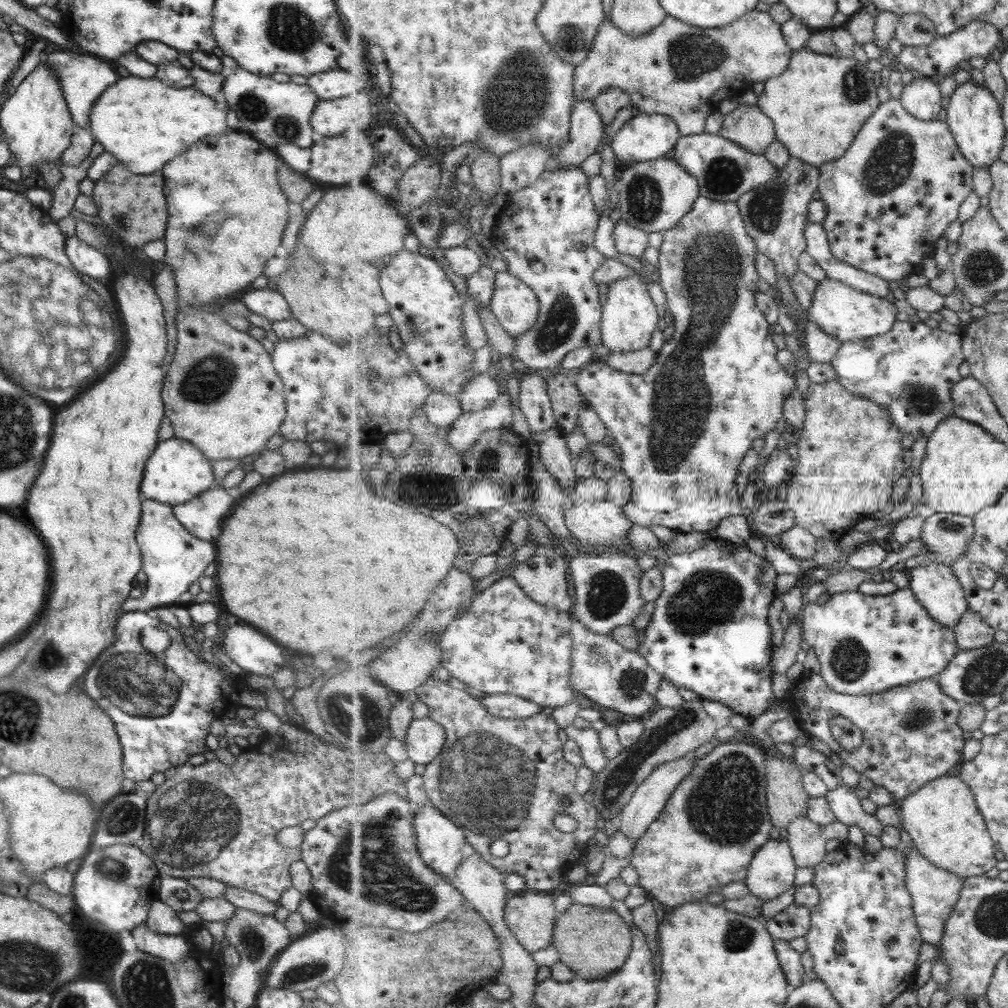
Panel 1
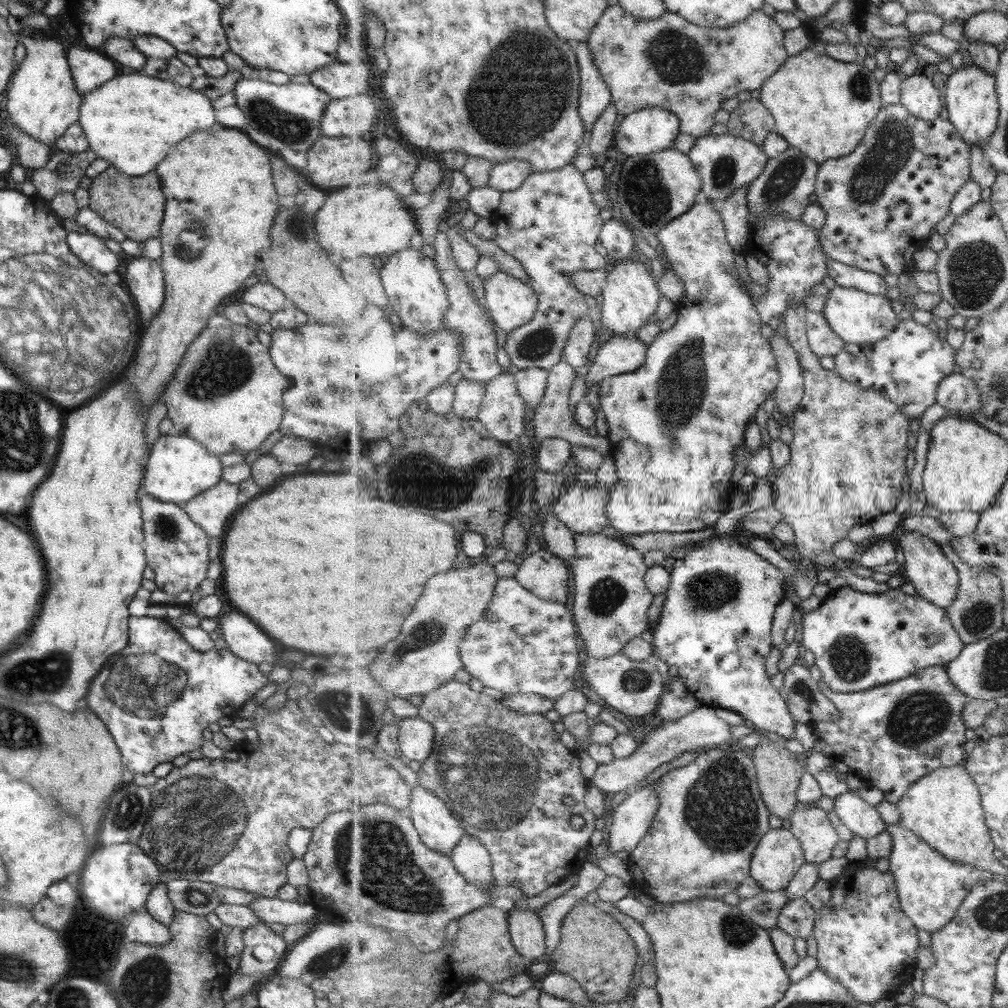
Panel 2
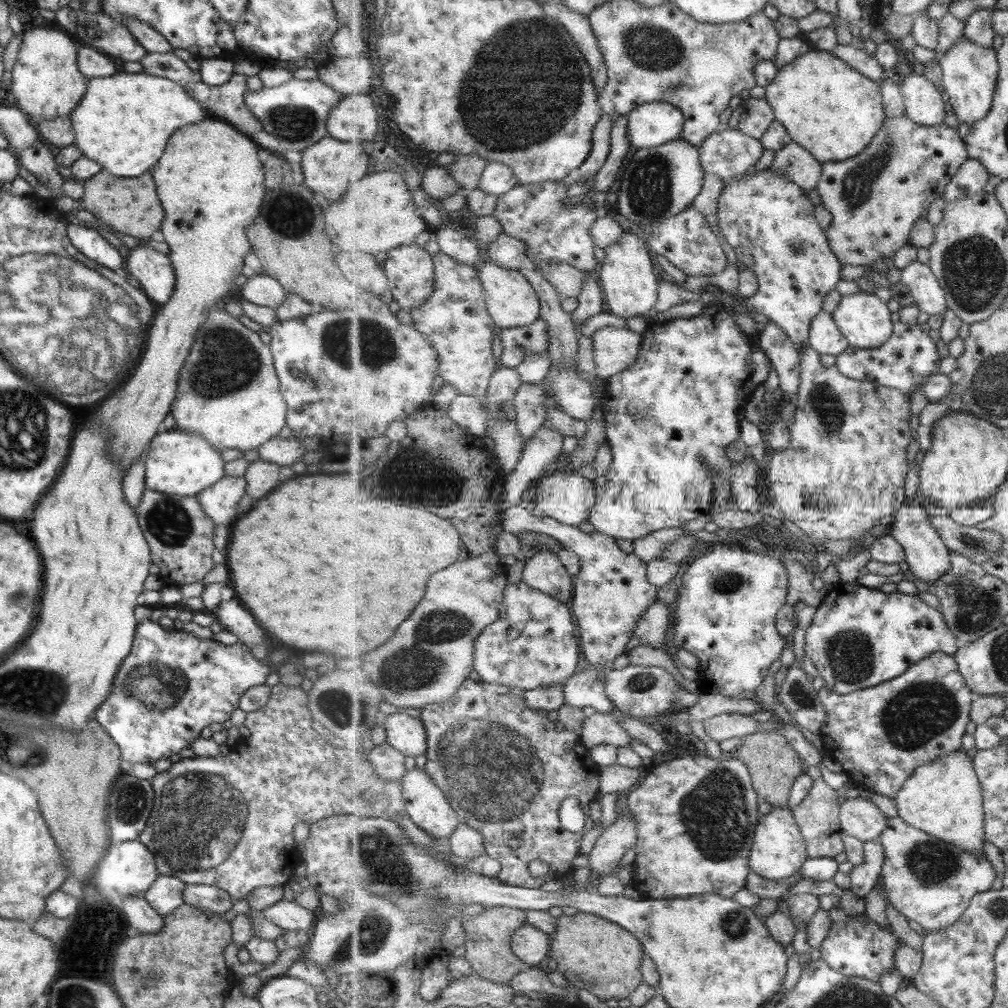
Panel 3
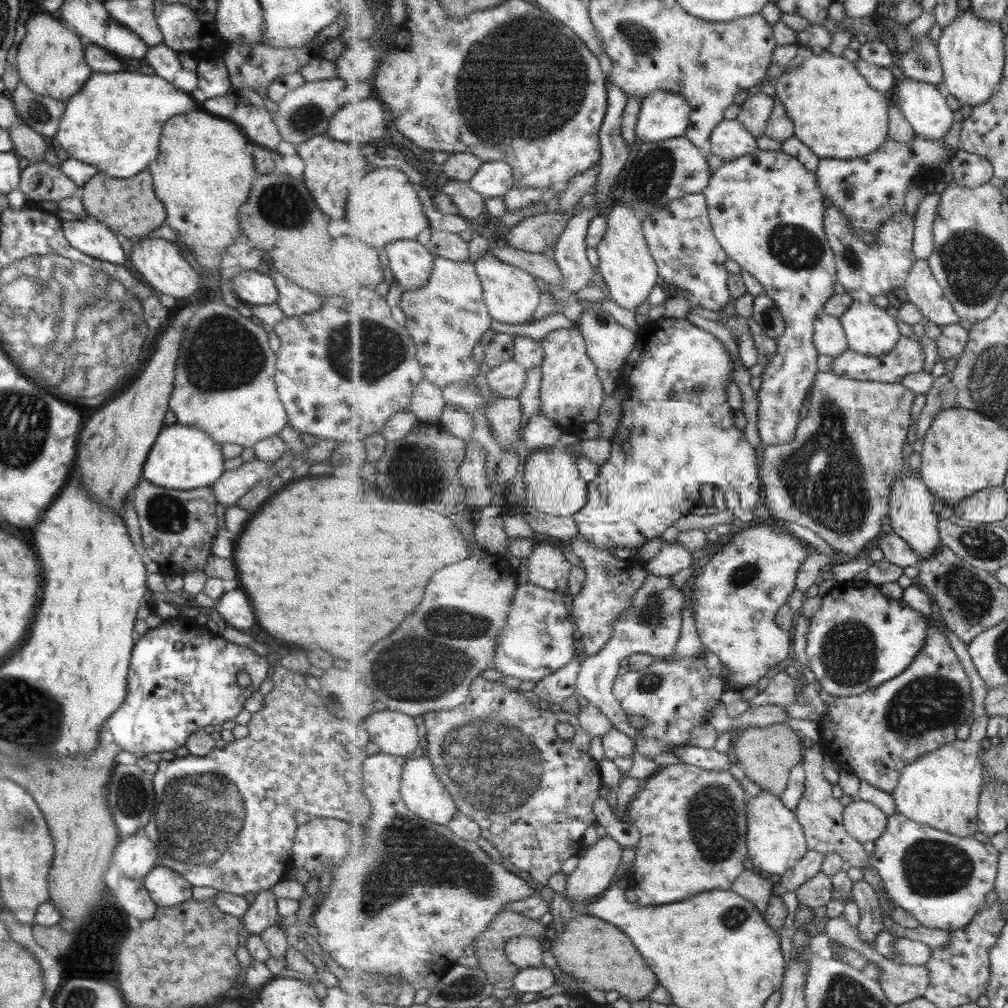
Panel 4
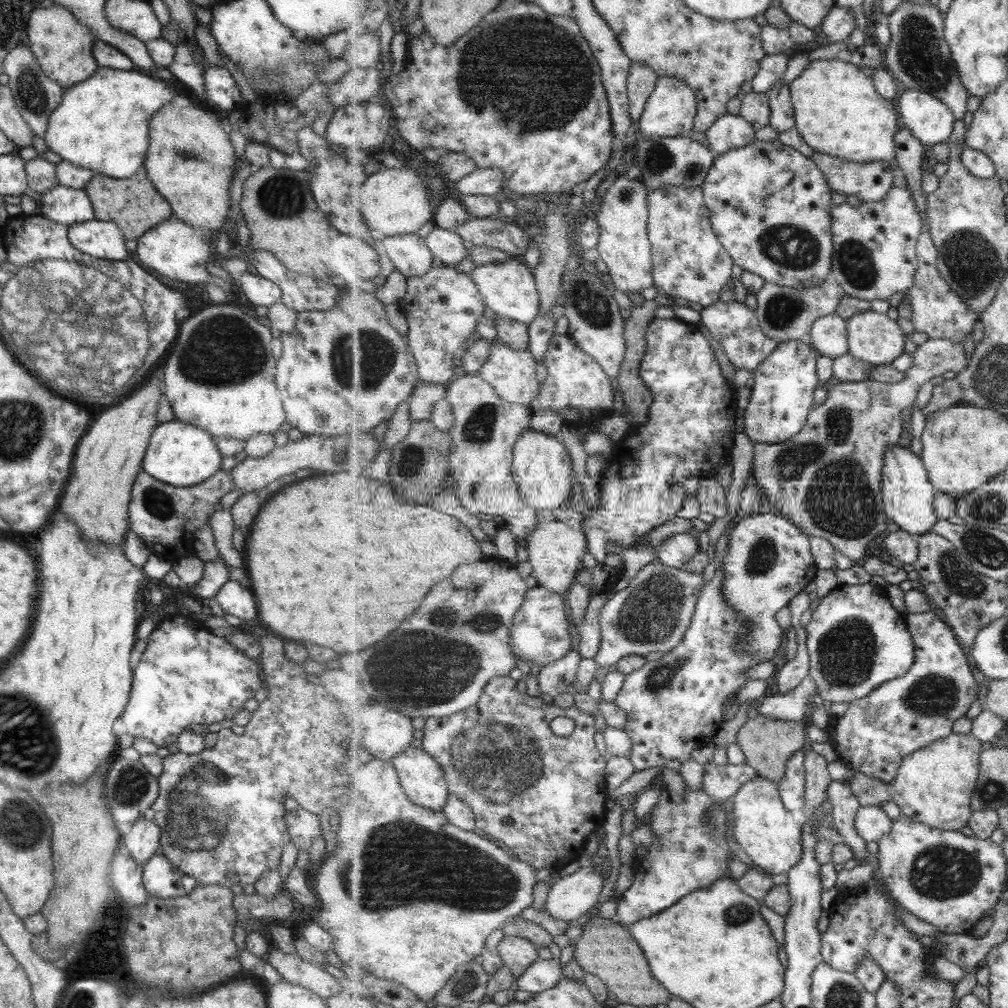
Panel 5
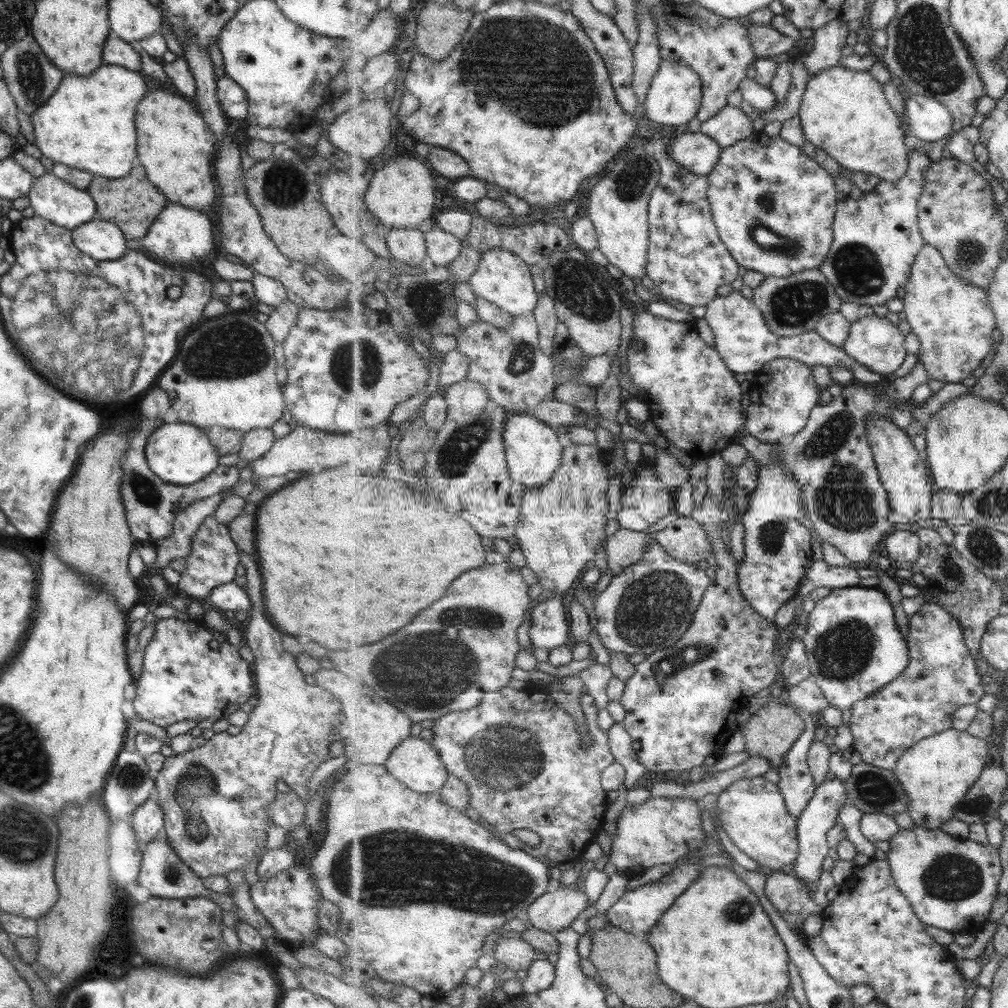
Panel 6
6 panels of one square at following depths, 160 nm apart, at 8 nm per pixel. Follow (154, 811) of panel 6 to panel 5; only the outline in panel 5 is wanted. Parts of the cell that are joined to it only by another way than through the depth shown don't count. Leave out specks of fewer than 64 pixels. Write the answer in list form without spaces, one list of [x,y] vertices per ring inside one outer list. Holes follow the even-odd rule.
[[[151,808],[145,810],[131,825],[129,832],[120,837],[120,846],[124,847],[125,851],[128,852],[129,858],[132,858],[133,862],[141,867],[160,848],[158,845],[160,830],[153,824],[153,813]]]

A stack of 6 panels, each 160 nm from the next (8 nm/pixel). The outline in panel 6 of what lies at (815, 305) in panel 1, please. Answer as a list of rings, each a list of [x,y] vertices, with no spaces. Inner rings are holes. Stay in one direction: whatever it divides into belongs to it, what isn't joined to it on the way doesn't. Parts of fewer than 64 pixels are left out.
[[[868,316],[860,318],[857,322],[852,322],[852,329],[848,340],[843,346],[845,352],[857,362],[869,367],[873,372],[889,376],[901,368],[905,362],[908,350],[906,349],[906,336],[903,336],[897,325],[890,322],[886,317]]]

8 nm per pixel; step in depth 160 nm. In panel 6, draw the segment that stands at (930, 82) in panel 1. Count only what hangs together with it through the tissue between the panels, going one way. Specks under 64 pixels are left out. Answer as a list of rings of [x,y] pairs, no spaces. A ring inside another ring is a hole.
[[[912,93],[906,100],[911,133],[919,140],[937,142],[953,132],[955,120],[948,106],[937,99]]]

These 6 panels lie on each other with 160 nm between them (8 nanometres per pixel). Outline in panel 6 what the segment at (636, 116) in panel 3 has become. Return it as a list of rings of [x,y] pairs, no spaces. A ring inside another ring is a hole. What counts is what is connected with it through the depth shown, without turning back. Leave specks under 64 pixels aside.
[[[665,60],[662,63],[653,79],[651,90],[648,92],[644,108],[646,110],[645,117],[663,128],[675,128],[681,132],[698,116],[700,106],[704,101],[703,83],[699,74],[697,74],[690,66],[687,66],[680,60]]]

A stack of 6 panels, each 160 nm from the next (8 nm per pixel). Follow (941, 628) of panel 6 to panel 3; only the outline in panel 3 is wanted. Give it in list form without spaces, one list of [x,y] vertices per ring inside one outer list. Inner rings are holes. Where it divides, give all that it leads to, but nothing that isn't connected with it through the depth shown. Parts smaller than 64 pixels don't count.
[[[936,652],[912,665],[901,677],[856,693],[837,694],[826,686],[819,691],[827,711],[825,724],[819,733],[824,752],[841,764],[849,779],[893,799],[920,766],[931,764],[963,747],[965,730],[972,720],[972,702],[976,697],[961,675],[959,662],[953,654],[946,652]]]

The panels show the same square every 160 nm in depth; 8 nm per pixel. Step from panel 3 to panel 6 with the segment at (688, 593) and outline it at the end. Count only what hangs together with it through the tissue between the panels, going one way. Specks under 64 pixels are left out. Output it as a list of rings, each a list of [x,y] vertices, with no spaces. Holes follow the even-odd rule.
[[[779,455],[771,457],[771,463],[760,468],[759,476],[760,485],[749,496],[749,512],[745,512],[742,521],[745,528],[745,556],[738,566],[737,574],[741,592],[749,604],[769,622],[776,622],[780,608],[787,605],[798,594],[798,588],[808,573],[808,566],[814,563],[812,540],[815,534],[808,531],[807,526],[801,524],[801,520],[809,518],[808,510],[804,506],[803,488],[800,487],[794,476],[790,476],[789,467],[785,465],[785,461]]]

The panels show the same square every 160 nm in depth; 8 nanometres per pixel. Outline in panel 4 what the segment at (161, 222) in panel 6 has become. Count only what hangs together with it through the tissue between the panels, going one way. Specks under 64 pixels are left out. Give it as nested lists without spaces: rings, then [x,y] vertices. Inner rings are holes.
[[[148,238],[133,244],[130,249],[131,266],[141,274],[141,278],[155,292],[161,292],[161,294],[167,294],[173,298],[186,298],[199,288],[198,274],[183,259],[180,252],[181,248],[178,249],[178,246],[173,245],[172,242],[162,238]]]

